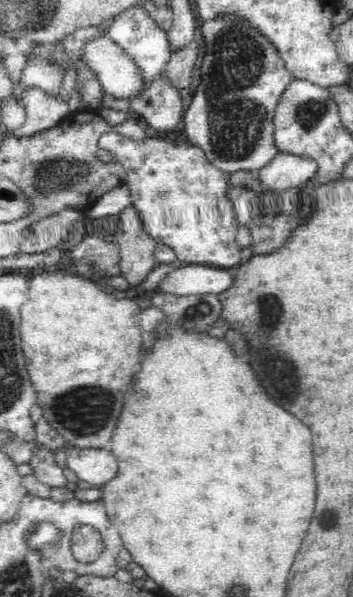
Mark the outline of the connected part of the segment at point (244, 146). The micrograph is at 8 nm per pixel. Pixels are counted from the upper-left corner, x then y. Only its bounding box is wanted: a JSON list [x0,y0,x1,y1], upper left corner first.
[183,16,293,173]

